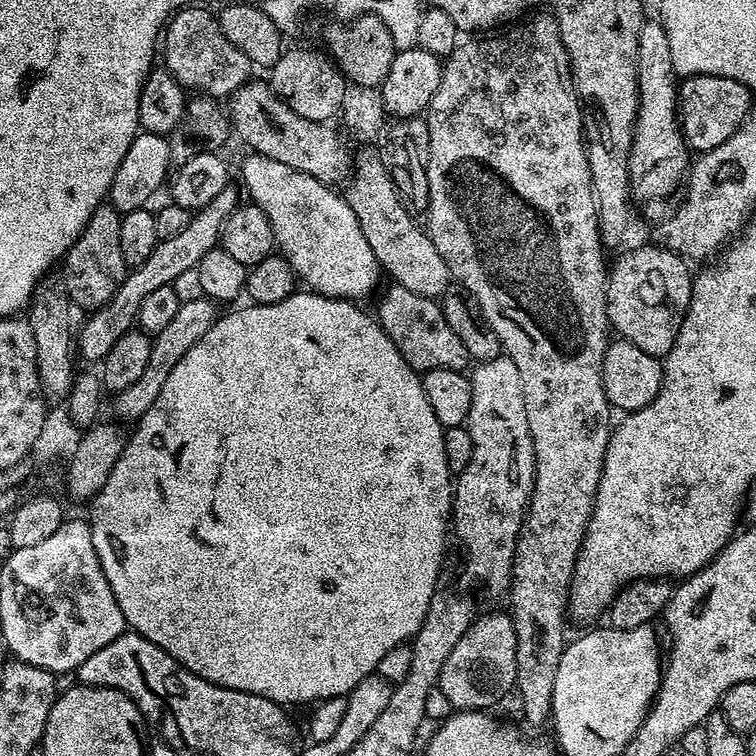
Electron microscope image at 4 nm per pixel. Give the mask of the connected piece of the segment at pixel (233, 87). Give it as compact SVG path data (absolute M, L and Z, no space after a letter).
M185 6L180 11L172 13L162 32L162 60L163 56L163 67L180 83L181 89L193 88L191 90L193 93L207 94L212 98L226 95L229 97L254 76L252 60L246 58L246 54L242 54L242 50L238 50L238 46L234 46L234 42L230 42L230 38L226 38L226 34L222 34L219 19L213 13L211 16L204 8Z

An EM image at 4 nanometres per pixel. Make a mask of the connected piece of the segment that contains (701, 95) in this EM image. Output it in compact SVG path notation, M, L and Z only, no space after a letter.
M687 77L686 82L681 83L678 88L678 119L680 131L684 134L684 143L696 154L722 146L722 142L726 142L730 134L737 132L740 123L753 111L752 100L753 92L742 82L734 82L734 78Z

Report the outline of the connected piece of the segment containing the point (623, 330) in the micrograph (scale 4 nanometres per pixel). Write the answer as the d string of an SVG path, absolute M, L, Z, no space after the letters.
M663 246L652 248L632 248L624 252L616 261L611 261L610 271L606 276L606 295L608 298L608 323L615 335L621 340L628 340L638 350L646 350L646 354L663 358L674 346L674 338L678 338L680 323L684 320L686 310L692 297L693 269L689 261L679 252L671 252Z

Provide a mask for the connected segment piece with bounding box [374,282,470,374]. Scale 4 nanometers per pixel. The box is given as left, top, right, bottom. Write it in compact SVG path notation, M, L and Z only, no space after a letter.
M392 282L389 285L384 293L379 293L380 301L376 304L374 316L390 338L390 342L398 346L408 365L421 374L430 370L464 372L470 364L468 351L466 346L462 346L458 334L450 330L450 322L446 322L439 303L431 296L414 294L414 290L406 290L406 286L401 284Z

